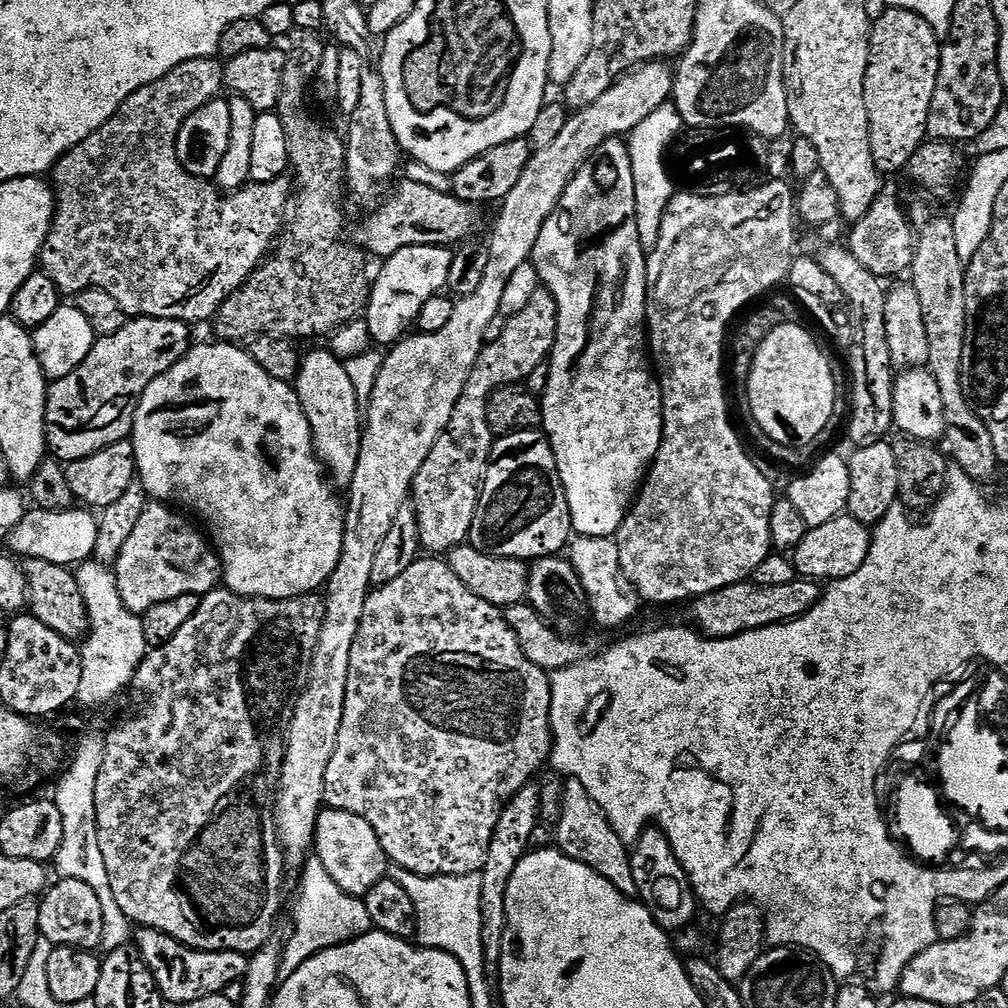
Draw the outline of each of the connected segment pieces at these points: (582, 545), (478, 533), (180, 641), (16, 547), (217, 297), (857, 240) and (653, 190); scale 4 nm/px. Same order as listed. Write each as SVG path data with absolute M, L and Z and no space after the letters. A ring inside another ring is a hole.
M576 536L570 544L570 559L578 578L582 578L591 615L602 627L620 628L639 614L642 601L630 578L626 578L622 570L620 551L615 539Z
M540 430L499 437L492 445L468 543L482 554L535 562L563 553L573 536L566 490L548 437Z
M220 586L201 599L194 618L190 618L190 622L186 622L186 626L182 626L182 630L178 630L170 642L151 649L138 666L131 687L148 696L148 705L137 716L122 721L112 733L107 733L102 770L94 790L98 846L102 846L106 874L110 874L110 890L114 890L114 898L118 906L122 906L122 914L126 914L133 925L170 934L170 938L200 952L251 954L273 939L272 927L276 924L278 908L270 906L264 912L264 900L270 891L266 890L264 877L264 836L268 840L277 839L276 794L284 765L284 745L288 743L294 710L308 685L318 634L322 634L323 617L324 601L316 594L295 596L289 600L261 600L259 596L239 596ZM248 914L258 914L258 924L254 928L244 928L244 916Z
M41 508L25 511L22 522L7 533L8 544L13 548L11 551L20 558L45 560L65 566L80 566L91 561L94 542L98 542L98 526L91 511L76 511L47 512Z
M207 56L206 58L194 58L190 62L182 62L182 66L174 66L174 70L170 70L170 74L158 78L158 82L154 82L150 86L142 86L134 94L130 94L130 98L126 98L126 102L122 102L119 110L101 128L94 130L94 134L90 134L90 138L78 142L78 146L70 149L54 165L50 173L50 187L56 198L56 214L52 218L52 228L48 231L48 237L40 251L38 264L61 293L75 294L82 290L101 288L118 301L118 306L122 306L122 310L129 318L138 316L166 318L167 320L181 320L186 325L195 326L199 320L211 321L220 311L222 302L226 302L226 298L230 298L230 294L234 294L234 290L242 287L255 274L256 269L264 263L285 227L286 217L290 212L290 201L294 196L293 181L287 175L282 175L274 182L262 182L261 184L249 182L239 188L237 192L229 192L224 195L211 179L203 176L191 176L182 166L182 162L178 162L176 139L178 130L182 130L182 122L186 122L186 118L190 118L190 114L194 114L194 110L202 110L202 106L206 106L206 102L217 99L224 91L224 66L219 59Z
M888 190L881 191L874 206L870 206L866 215L851 225L846 236L846 247L854 254L854 258L858 258L858 262L862 262L862 266L866 266L866 270L870 270L870 274L874 274L877 278L885 278L884 276L903 277L900 275L903 272L905 275L911 269L912 259L916 253L916 241L905 205L900 205L900 200L894 193L888 192Z
M669 102L658 106L658 110L654 110L654 114L650 114L650 118L646 118L634 129L626 140L634 170L638 238L646 250L651 250L658 242L658 234L662 230L662 218L666 214L666 206L674 195L670 168L666 163L666 150L673 147L674 141L681 135L684 127L684 119L676 113L675 103Z

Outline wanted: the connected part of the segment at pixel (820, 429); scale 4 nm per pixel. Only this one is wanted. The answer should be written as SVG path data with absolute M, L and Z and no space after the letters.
M789 322L778 326L762 342L752 359L752 368L746 374L748 380L748 404L752 407L752 416L756 424L769 437L773 444L784 448L803 449L804 444L812 444L828 428L832 415L836 412L836 376L832 373L832 364L824 357L822 349L816 345L816 340L800 324Z

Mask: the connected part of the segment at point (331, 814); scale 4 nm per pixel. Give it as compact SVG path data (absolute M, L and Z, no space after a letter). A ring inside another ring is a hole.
M325 807L316 819L316 838L314 841L315 859L326 866L330 878L346 890L346 894L363 897L379 880L388 875L390 861L382 850L382 842L378 842L378 834L366 818L358 818L358 814L350 814L346 810Z

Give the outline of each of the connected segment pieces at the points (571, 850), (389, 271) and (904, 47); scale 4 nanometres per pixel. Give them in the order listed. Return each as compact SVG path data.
M568 778L563 781L563 785L555 847L570 858L590 866L590 870L602 874L602 878L606 878L606 882L610 882L610 886L617 888L623 896L635 897L636 887L629 845L624 844L618 834L614 834L614 826L610 826L606 814L602 814L598 802L594 802L594 798L586 794L586 786L582 786L582 782Z
M444 245L406 246L381 263L383 266L369 287L368 305L364 315L371 341L375 345L390 348L409 333L408 328L415 325L426 302L447 287L451 262L453 249Z
M885 7L880 17L875 17L872 34L868 37L868 69L864 83L866 110L870 122L870 150L874 154L876 168L881 174L900 172L911 165L914 154L925 143L928 134L930 102L938 82L940 69L941 37L934 34L930 22L910 10Z

